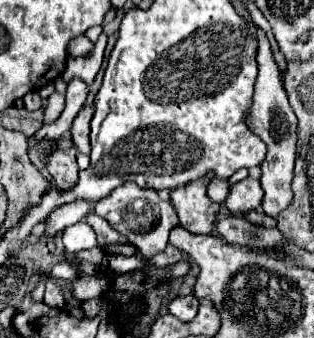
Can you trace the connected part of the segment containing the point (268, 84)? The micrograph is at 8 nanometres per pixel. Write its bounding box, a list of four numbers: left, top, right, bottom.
[247,30,297,218]

